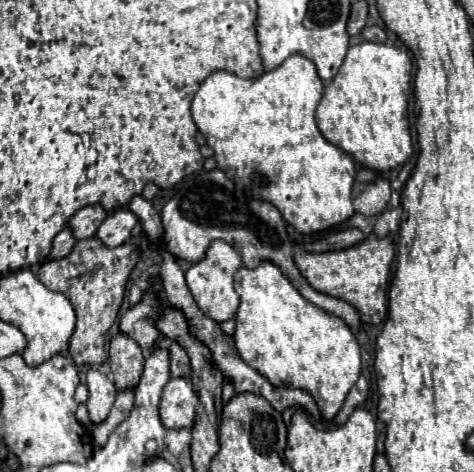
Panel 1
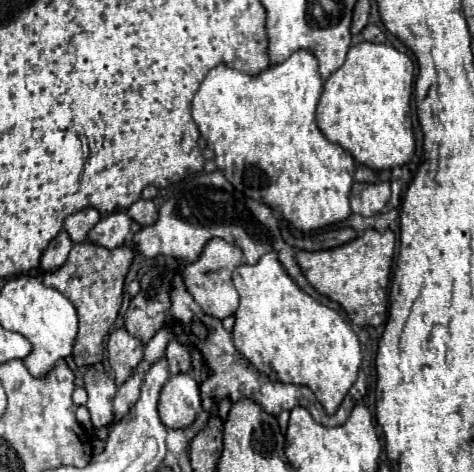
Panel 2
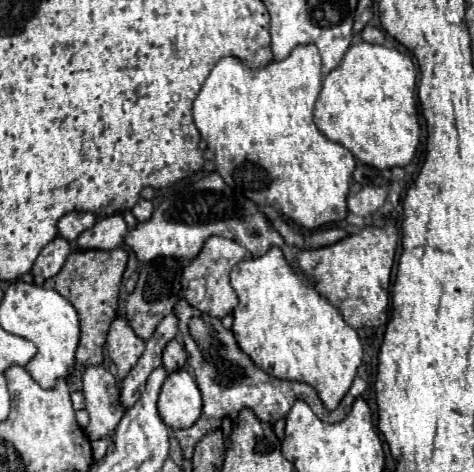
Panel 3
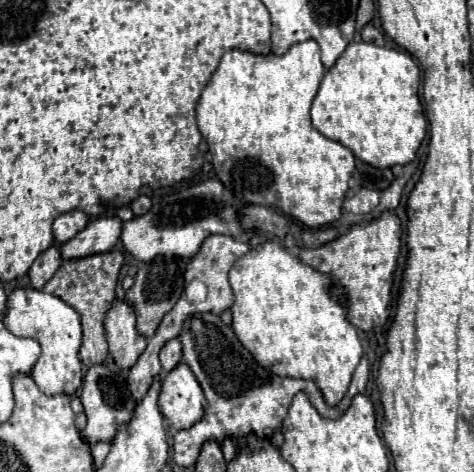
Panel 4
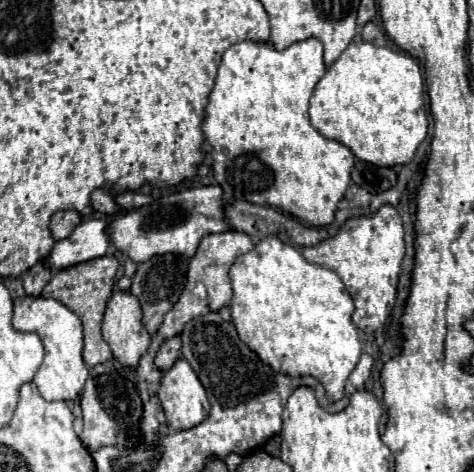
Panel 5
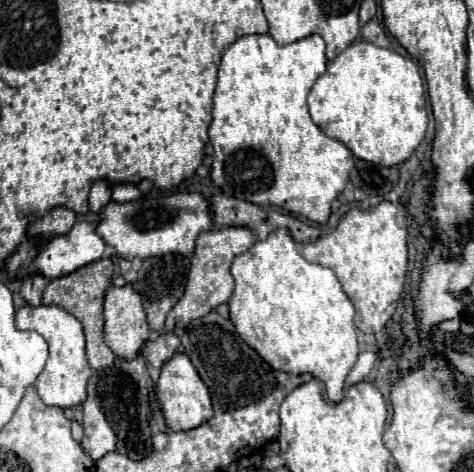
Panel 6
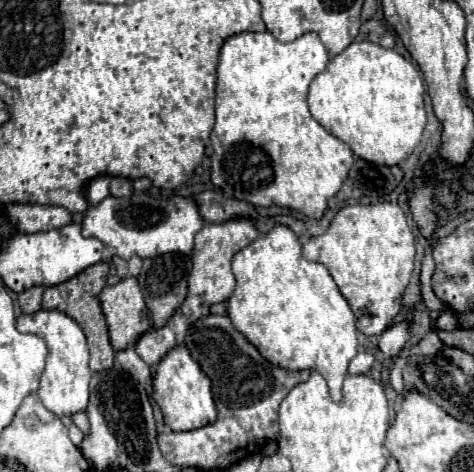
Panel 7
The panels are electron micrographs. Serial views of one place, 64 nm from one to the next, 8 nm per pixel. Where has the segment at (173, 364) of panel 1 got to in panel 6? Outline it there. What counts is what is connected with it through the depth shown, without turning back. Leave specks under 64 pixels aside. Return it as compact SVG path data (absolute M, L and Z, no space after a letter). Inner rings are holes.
M164 332L154 342L146 342L146 346L142 348L142 356L148 360L152 368L160 370L162 364L166 364L178 350L180 350L180 338L174 332L168 334Z

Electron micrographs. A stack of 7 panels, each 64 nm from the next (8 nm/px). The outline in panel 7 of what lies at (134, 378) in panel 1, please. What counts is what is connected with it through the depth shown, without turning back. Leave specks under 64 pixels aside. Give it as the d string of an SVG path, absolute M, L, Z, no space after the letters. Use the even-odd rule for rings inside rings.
M126 278L100 292L102 310L108 322L110 344L114 350L134 348L138 338L148 332L150 318L136 278Z

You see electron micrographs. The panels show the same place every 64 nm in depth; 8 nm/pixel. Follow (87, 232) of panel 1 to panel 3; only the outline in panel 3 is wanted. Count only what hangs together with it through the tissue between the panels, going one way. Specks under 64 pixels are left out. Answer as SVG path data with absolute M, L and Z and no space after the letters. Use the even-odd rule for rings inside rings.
M70 212L70 214L66 214L66 216L60 218L58 232L66 240L74 242L84 230L92 228L94 222L96 222L96 214L92 214L92 212Z

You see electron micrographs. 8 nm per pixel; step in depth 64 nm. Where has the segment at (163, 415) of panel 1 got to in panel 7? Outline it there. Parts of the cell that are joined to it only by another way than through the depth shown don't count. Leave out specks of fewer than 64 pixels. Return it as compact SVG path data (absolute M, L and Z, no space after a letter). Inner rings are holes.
M180 344L172 352L168 352L162 358L162 362L156 366L154 400L164 414L164 422L174 432L196 430L196 428L202 428L204 424L210 424L212 420L216 420L216 408L214 408L212 388L208 384L208 378L204 376L204 372L200 372L200 366L190 356L188 348L184 348L184 344Z

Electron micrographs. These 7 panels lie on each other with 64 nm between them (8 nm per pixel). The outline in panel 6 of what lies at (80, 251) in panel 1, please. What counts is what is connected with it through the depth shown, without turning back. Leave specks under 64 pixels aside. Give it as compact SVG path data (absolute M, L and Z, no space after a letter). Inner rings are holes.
M110 258L96 260L96 262L86 264L66 276L52 278L48 282L48 286L44 288L44 298L42 298L42 304L58 304L82 322L84 334L86 334L86 356L88 356L88 364L94 370L106 368L114 362L114 352L104 342L104 318L102 318L104 294L106 294L108 286L112 284L112 272L114 272L114 262Z

